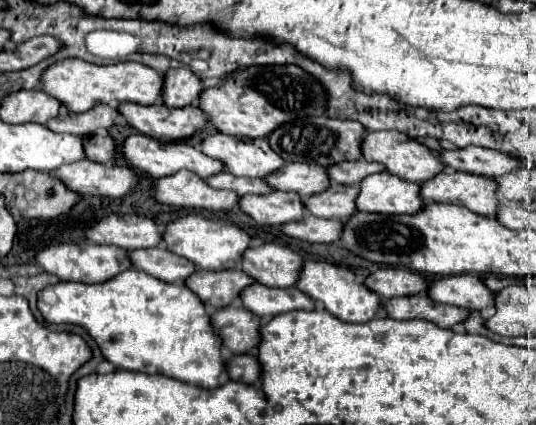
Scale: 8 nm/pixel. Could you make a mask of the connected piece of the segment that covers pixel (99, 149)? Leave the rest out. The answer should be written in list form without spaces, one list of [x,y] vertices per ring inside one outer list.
[[[97,132],[89,138],[85,138],[85,152],[87,158],[101,164],[113,164],[117,156],[115,140],[107,132]]]

